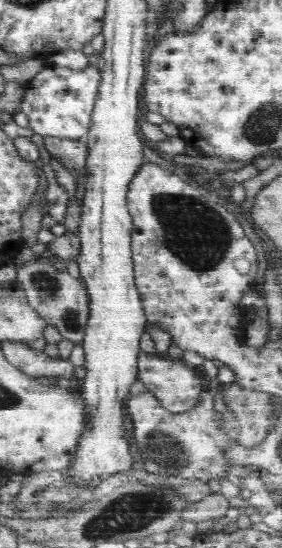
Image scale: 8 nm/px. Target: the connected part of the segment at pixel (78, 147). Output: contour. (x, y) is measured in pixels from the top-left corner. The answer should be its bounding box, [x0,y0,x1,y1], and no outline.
[44,136,89,178]

